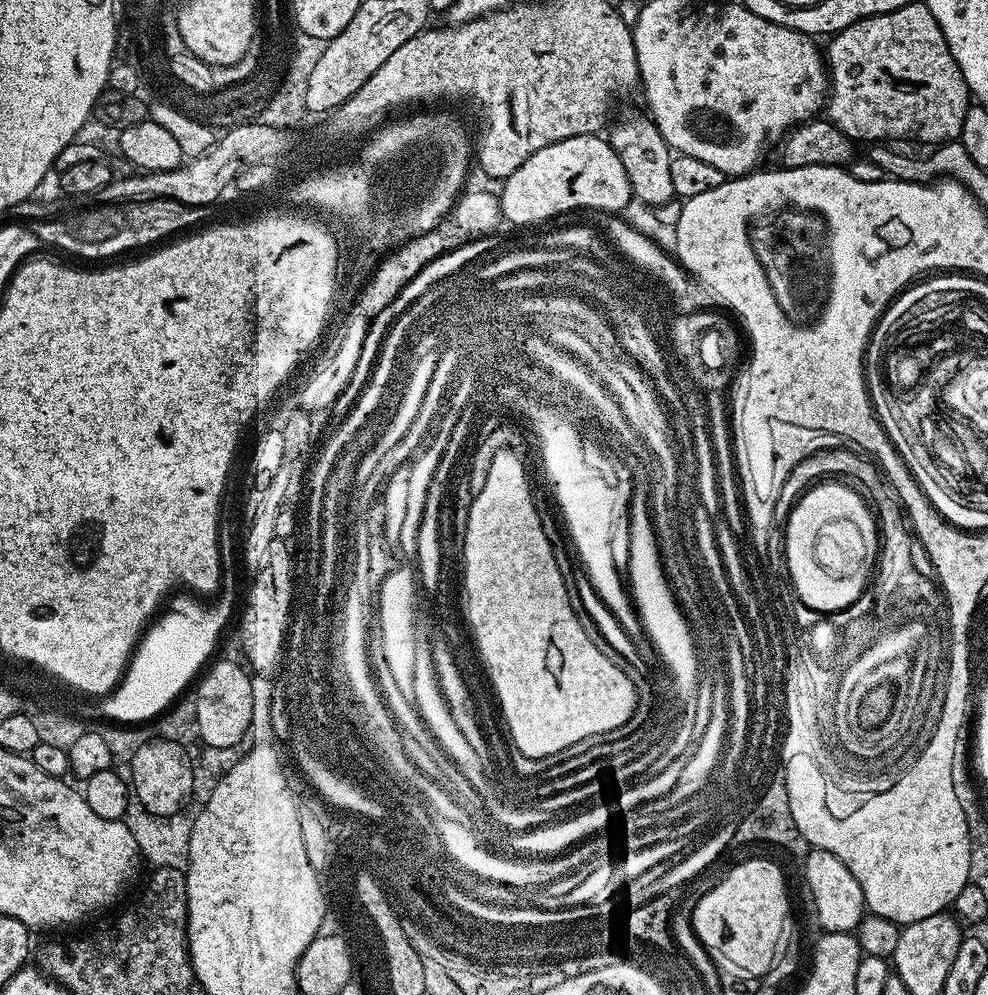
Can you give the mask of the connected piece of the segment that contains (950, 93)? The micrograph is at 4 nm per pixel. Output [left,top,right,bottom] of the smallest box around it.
[826,2,970,146]

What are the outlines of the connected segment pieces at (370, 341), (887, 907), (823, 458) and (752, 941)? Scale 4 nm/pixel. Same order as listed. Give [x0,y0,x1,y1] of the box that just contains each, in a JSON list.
[[330,246,473,425],[783,700,971,926],[774,447,914,558],[692,860,787,978]]

